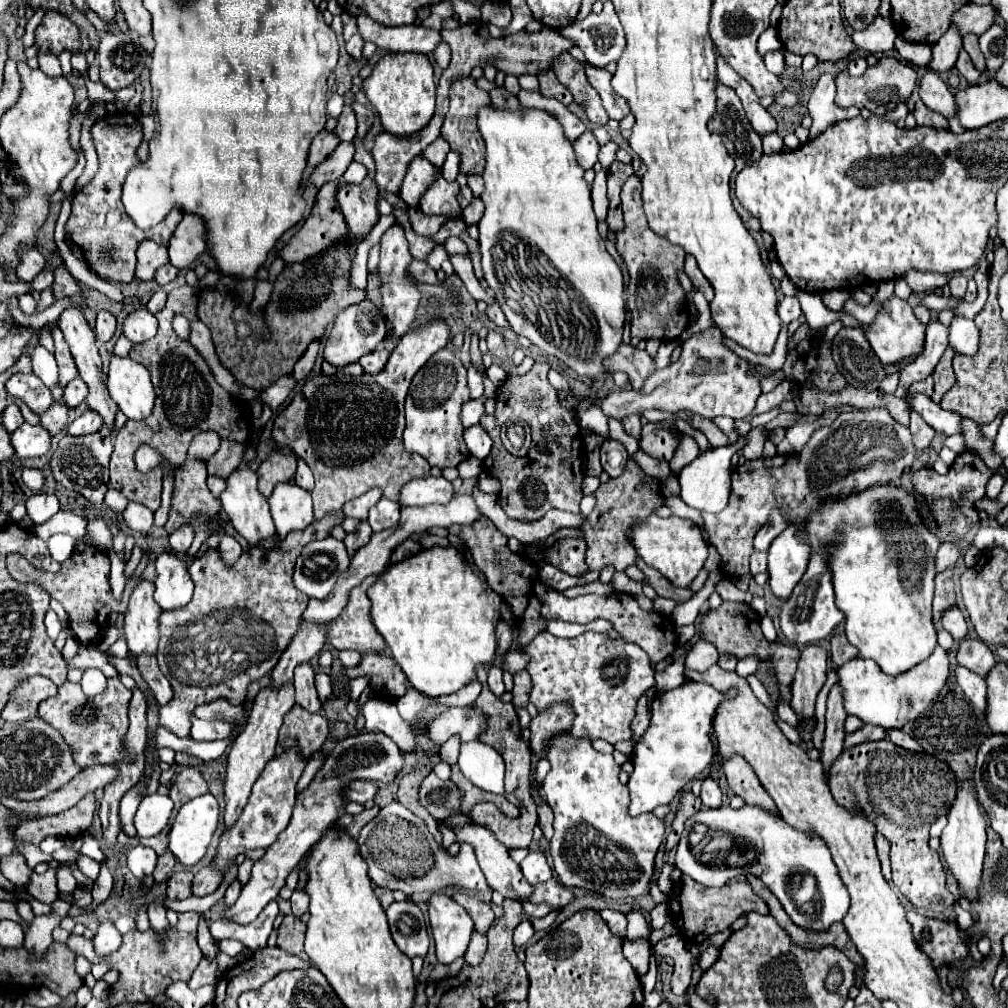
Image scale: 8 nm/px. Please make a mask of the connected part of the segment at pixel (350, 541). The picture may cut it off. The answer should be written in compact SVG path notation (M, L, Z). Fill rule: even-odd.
M361 523L357 531L353 531L353 533L349 533L349 535L345 537L345 547L347 547L347 551L349 551L351 557L355 555L355 551L357 551L359 547L363 547L363 545L369 541L371 533L373 533L373 531L371 531L369 523Z

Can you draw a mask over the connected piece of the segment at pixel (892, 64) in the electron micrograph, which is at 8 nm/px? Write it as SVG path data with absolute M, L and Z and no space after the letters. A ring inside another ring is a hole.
M887 55L877 65L867 67L865 75L861 75L861 77L851 77L845 71L839 73L835 79L835 83L837 83L835 105L841 109L849 109L849 107L863 109L863 107L867 107L873 115L885 115L885 113L893 111L897 103L905 103L909 99L909 95L913 93L913 89L917 85L917 79L919 79L919 75L909 63L905 63L893 55Z

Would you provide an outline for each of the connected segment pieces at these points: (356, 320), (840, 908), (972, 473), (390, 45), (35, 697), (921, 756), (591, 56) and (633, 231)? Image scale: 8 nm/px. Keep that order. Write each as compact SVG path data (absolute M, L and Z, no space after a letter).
M361 301L361 303L349 305L343 311L339 311L335 325L325 341L325 351L323 351L325 361L337 369L341 369L349 363L357 363L365 353L371 353L385 339L385 335L387 335L387 329L383 323L383 315L371 301Z
M727 805L717 809L699 809L693 817L685 821L687 825L685 831L691 831L693 823L705 823L711 829L731 833L733 837L741 837L751 847L755 847L755 863L745 867L707 867L699 863L693 857L693 853L677 853L675 867L679 867L681 873L693 877L701 885L721 887L729 879L733 879L737 871L755 873L781 901L783 909L793 919L793 923L809 931L827 931L833 923L843 921L843 915L847 915L847 907L849 907L847 889L843 887L843 881L839 879L839 871L835 871L831 853L827 851L825 843L819 837L813 839L811 835L801 833L793 829L791 825L787 825L781 817L773 817L761 807L749 807L749 805L741 809L731 809Z
M965 451L961 455L957 455L957 459L953 461L953 465L949 467L949 473L947 475L937 475L933 469L929 467L923 467L923 469L917 469L913 471L913 491L917 495L923 497L925 503L931 505L931 513L937 521L937 525L949 525L953 527L953 537L957 537L957 541L963 541L969 531L973 527L979 525L979 511L975 509L975 503L985 499L985 485L987 481L995 475L1007 475L1005 469L989 469L983 459L979 459L977 453L971 453L971 451Z
M359 15L357 25L359 25L361 37L365 41L373 41L383 51L431 53L441 43L441 33L427 29L423 25L387 27L387 25L375 23L367 15Z
M31 677L23 681L13 693L3 709L3 721L25 721L37 717L37 707L43 699L57 695L55 683L43 677Z
M889 739L877 741L875 745L857 745L853 749L843 749L843 753L835 759L829 771L829 785L833 799L849 807L849 811L859 811L865 815L875 829L889 841L891 845L891 869L893 869L893 883L899 891L919 909L931 909L943 913L955 903L955 897L945 885L945 867L937 851L929 847L929 827L939 817L945 815L955 799L957 793L957 779L949 765L933 755L927 753L913 753L893 745Z
M605 1L599 15L591 13L585 21L575 21L561 29L561 35L575 39L585 61L593 67L607 67L609 63L615 63L625 49L625 33L611 1Z
M631 175L621 189L623 201L623 231L617 231L615 247L623 261L629 267L629 283L627 283L627 307L631 311L631 335L639 339L661 339L673 341L677 339L689 325L689 311L685 291L677 279L677 271L683 267L685 251L667 243L667 239L659 239L649 227L643 213L641 199L641 181Z

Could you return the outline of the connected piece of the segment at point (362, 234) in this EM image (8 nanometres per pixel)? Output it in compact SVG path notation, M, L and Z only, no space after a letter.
M369 171L361 185L341 185L337 195L349 231L359 241L363 241L371 233L373 225L379 221L379 211L377 211L379 193L373 177L375 177L373 171Z

